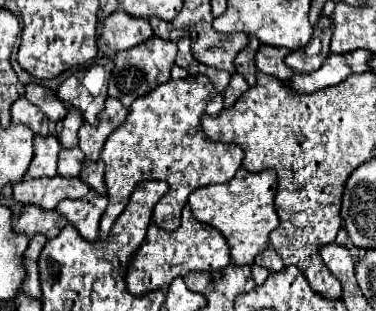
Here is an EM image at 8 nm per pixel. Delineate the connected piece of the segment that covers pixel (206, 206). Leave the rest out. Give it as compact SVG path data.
M240 168L236 176L226 184L210 184L194 190L188 198L188 204L198 222L210 224L224 234L230 246L232 264L246 266L254 262L254 256L262 254L262 250L268 248L268 236L280 224L274 210L274 194L276 172L272 168L266 168L262 172L248 172Z

